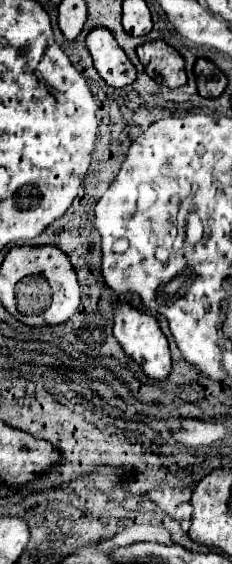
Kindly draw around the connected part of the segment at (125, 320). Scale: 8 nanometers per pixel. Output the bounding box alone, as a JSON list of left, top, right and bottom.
[114,303,172,381]

